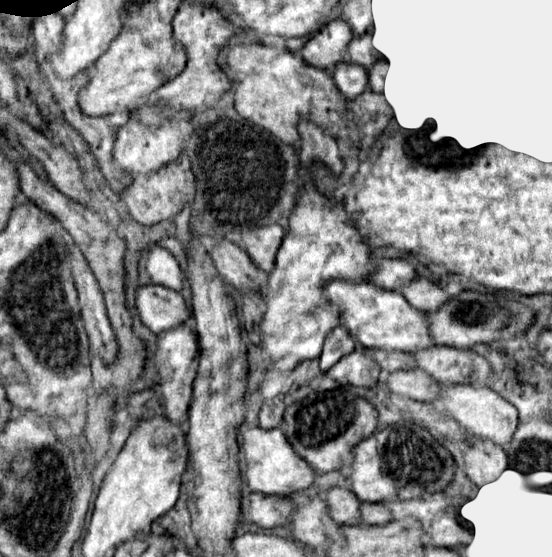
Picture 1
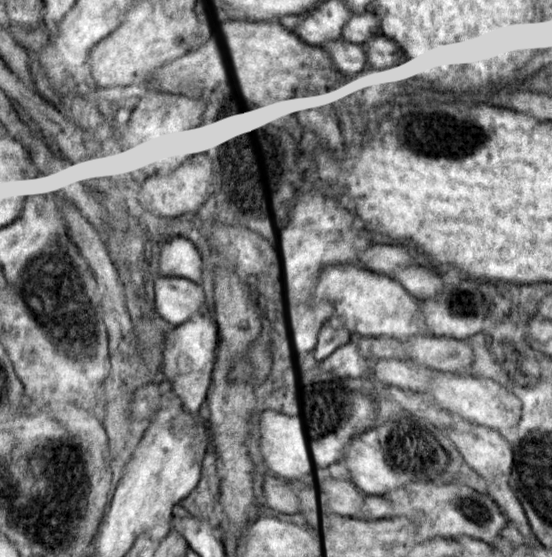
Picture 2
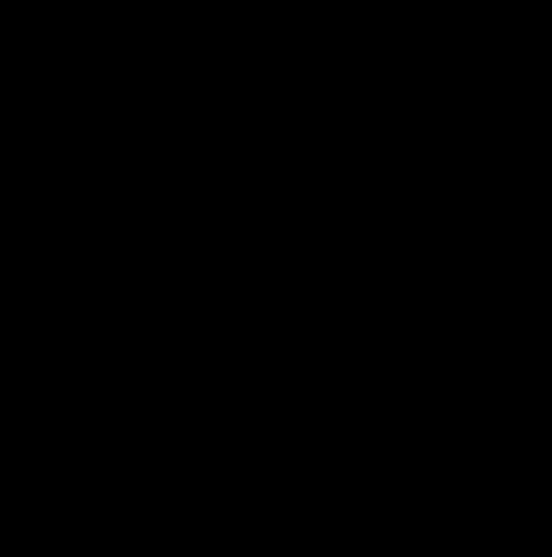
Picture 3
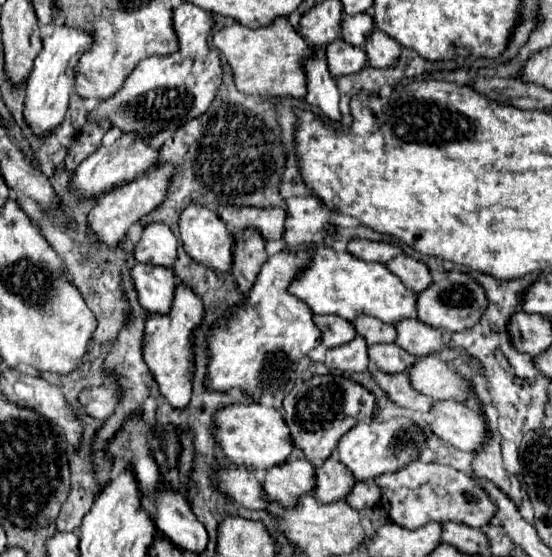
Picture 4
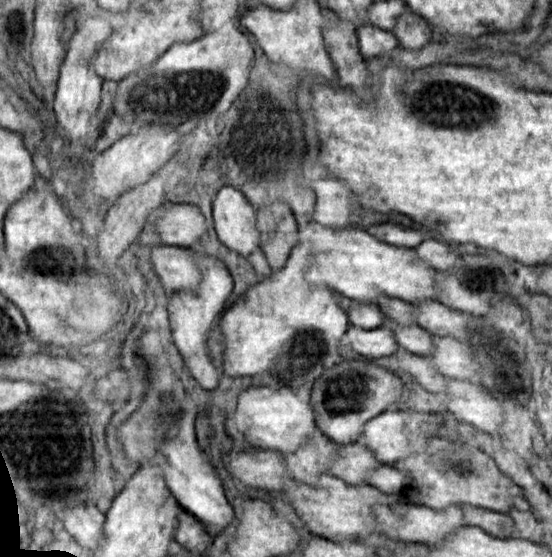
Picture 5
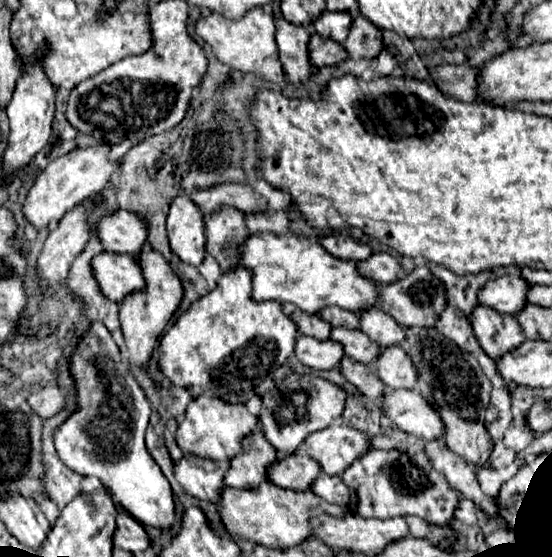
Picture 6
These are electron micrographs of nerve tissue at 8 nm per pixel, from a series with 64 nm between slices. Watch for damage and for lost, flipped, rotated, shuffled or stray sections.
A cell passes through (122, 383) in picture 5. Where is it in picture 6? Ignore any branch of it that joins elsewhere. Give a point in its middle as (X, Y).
(51, 401)

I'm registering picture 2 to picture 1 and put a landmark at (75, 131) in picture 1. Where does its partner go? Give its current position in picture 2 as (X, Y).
(89, 104)

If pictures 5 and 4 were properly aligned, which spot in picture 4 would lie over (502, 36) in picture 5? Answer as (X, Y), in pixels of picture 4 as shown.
(468, 51)

